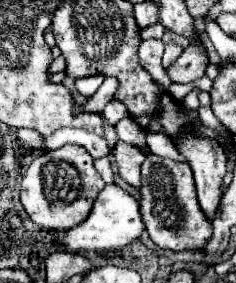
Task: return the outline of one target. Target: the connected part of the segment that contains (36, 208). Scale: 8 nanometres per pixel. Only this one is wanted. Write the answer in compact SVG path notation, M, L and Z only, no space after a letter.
M65 144L57 150L37 156L21 182L21 204L29 218L45 230L65 232L79 226L91 212L97 194L105 188L105 182L93 166L91 154L77 144Z

